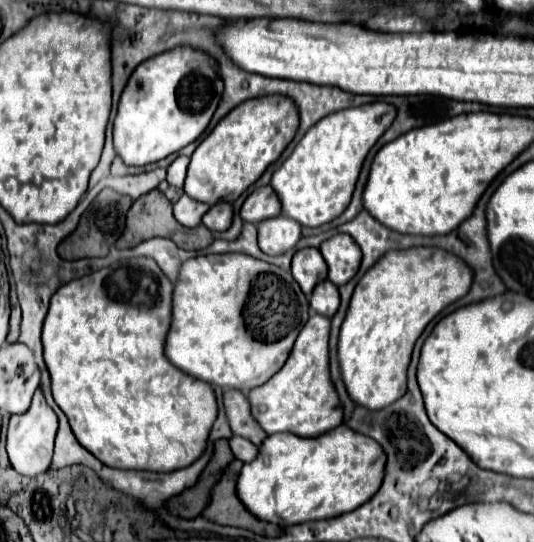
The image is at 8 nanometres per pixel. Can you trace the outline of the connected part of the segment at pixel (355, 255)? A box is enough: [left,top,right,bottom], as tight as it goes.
[319,233,361,287]

